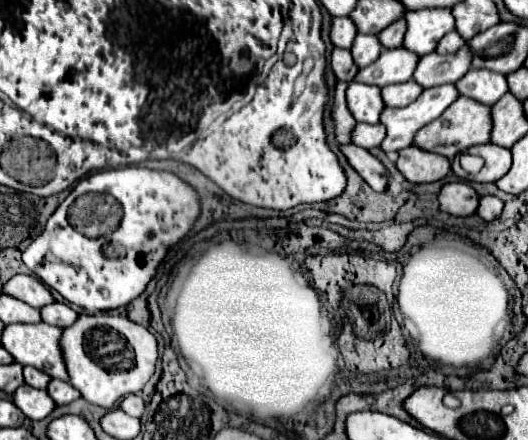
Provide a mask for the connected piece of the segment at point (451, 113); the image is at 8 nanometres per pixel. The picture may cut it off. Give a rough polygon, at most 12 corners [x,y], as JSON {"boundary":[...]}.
{"boundary":[[459,96],[413,144],[453,160],[491,142],[491,106]]}

